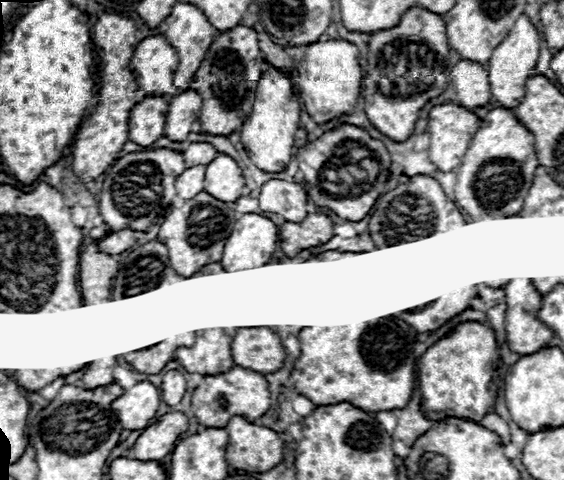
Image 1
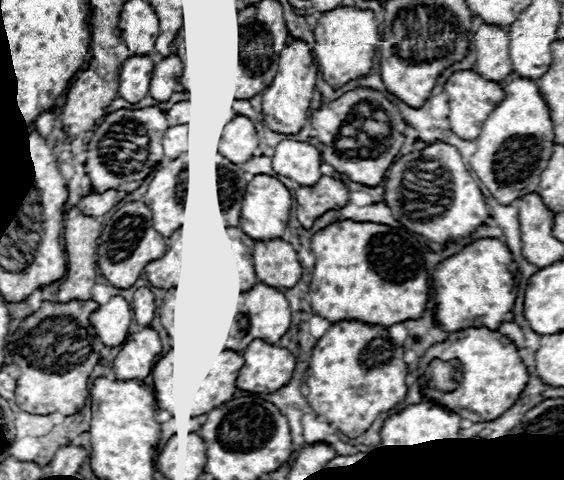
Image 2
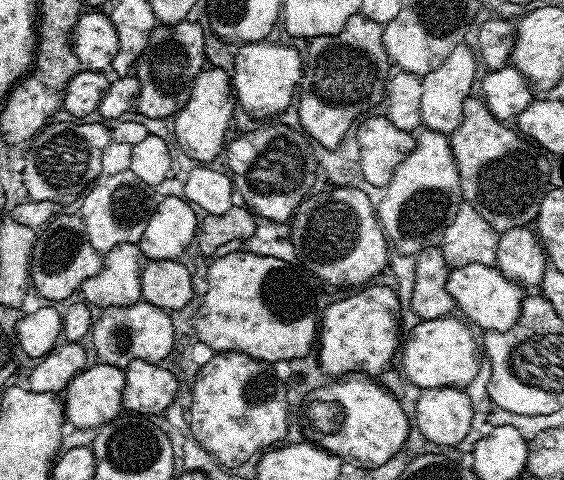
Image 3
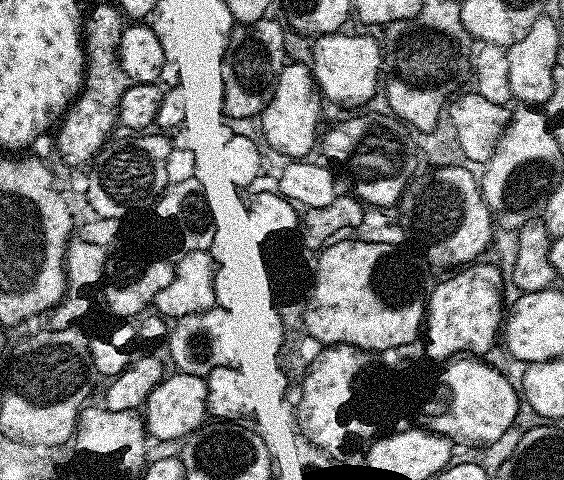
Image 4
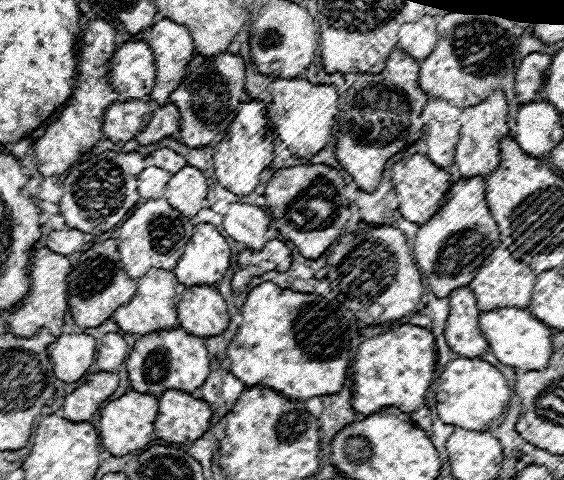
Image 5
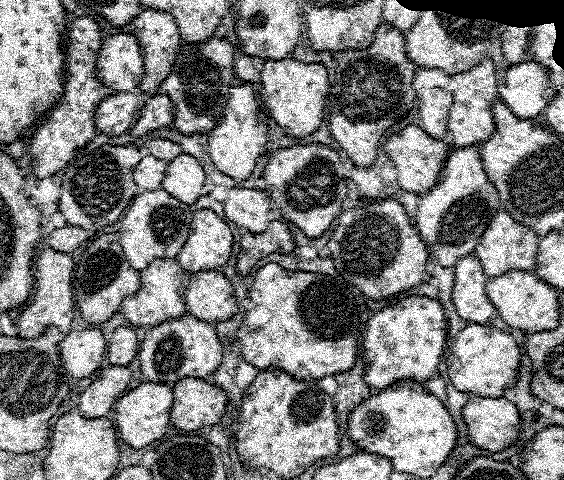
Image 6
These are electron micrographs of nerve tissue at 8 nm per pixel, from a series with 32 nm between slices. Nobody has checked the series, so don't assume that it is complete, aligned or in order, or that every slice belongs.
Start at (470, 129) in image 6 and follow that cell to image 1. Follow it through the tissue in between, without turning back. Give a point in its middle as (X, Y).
(515, 58)

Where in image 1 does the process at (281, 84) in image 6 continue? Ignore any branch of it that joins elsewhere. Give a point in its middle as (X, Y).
(330, 81)

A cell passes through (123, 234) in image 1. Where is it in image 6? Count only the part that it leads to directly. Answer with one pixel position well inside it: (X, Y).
(64, 241)

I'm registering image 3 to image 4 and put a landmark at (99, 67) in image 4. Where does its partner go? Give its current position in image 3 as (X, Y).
(51, 49)

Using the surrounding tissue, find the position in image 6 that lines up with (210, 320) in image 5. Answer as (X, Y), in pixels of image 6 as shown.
(218, 306)

